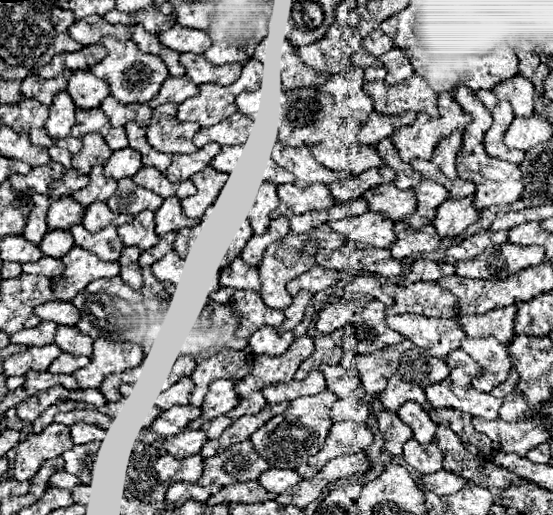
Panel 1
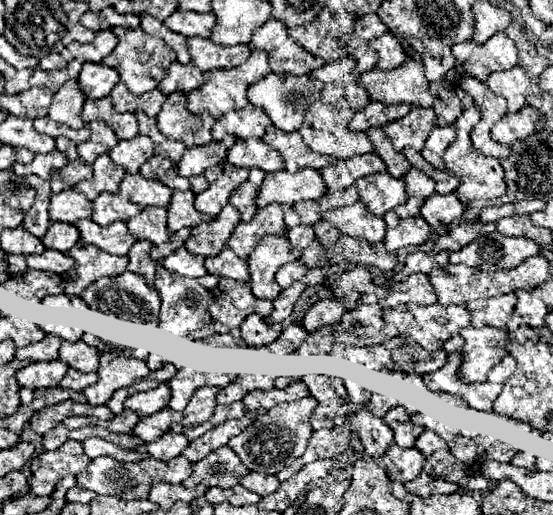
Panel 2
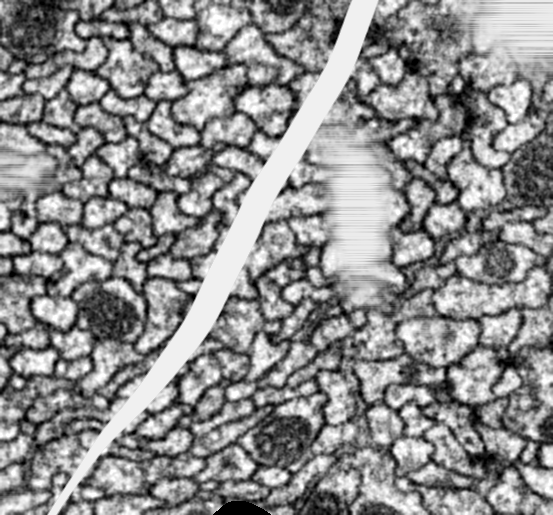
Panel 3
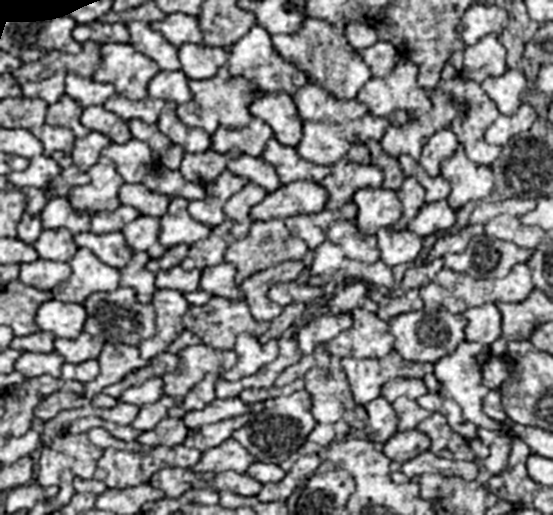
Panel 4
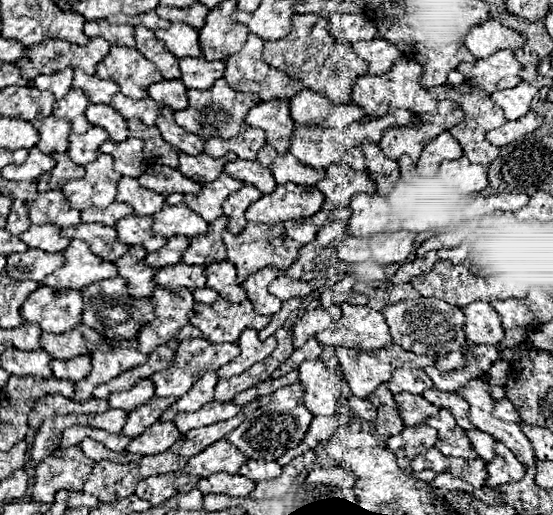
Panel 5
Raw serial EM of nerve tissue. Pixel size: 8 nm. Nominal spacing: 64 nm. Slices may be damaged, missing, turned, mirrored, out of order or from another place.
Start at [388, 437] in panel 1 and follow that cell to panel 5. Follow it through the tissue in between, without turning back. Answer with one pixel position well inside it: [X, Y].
[389, 423]

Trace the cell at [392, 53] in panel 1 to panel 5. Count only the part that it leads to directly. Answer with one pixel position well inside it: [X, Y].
[380, 53]

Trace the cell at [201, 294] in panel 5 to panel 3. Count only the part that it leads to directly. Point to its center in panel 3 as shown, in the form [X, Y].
[192, 286]

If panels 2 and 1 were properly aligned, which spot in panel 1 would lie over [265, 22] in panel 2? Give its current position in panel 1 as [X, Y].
[256, 38]

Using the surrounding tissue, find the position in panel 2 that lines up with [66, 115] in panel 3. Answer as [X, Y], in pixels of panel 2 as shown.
[74, 110]

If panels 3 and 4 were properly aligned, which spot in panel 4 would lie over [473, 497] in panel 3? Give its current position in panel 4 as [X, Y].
[473, 484]

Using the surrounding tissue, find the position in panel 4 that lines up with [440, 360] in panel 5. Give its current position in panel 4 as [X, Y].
[441, 364]

